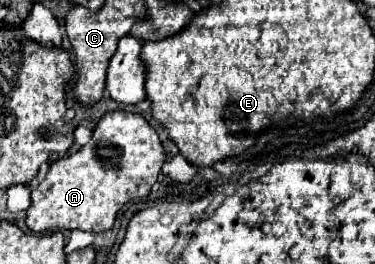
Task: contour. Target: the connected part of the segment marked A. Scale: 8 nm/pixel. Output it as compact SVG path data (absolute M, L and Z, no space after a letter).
M111 111L99 121L91 141L81 151L51 163L43 183L31 191L33 203L27 209L27 227L35 233L49 229L109 231L125 203L151 193L165 159L167 151L157 131L141 115Z

